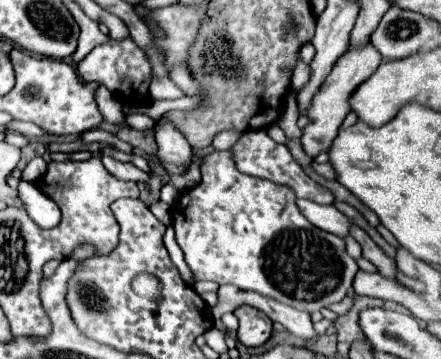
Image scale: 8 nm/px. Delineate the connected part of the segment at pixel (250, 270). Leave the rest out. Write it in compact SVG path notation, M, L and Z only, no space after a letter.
M228 150L210 152L204 156L200 184L182 192L180 200L172 206L176 242L182 248L194 278L212 280L216 284L234 284L242 290L254 290L304 312L316 312L328 304L340 302L352 288L358 264L348 256L344 240L310 224L300 214L294 200L296 196L290 188L238 172Z

